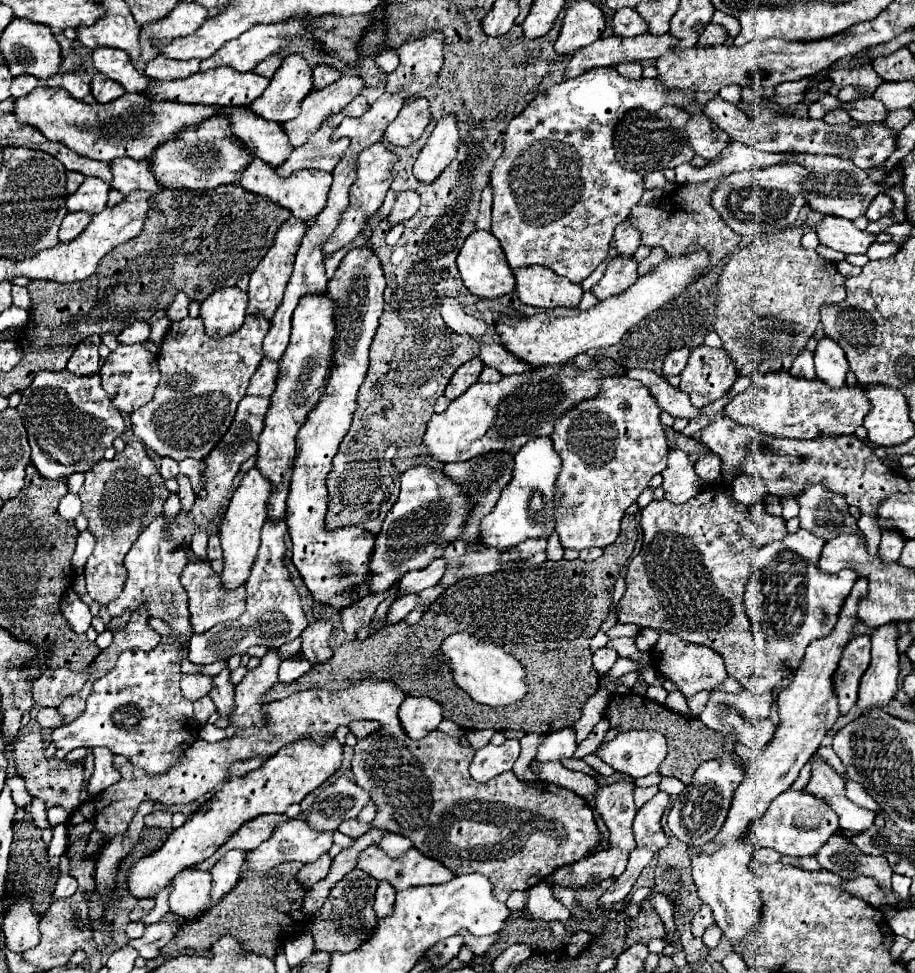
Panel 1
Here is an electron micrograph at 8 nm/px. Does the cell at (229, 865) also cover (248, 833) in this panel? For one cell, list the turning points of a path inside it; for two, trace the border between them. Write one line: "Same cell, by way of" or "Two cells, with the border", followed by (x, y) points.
Two cells, with the border (211, 871), (213, 866), (229, 850), (246, 851)

